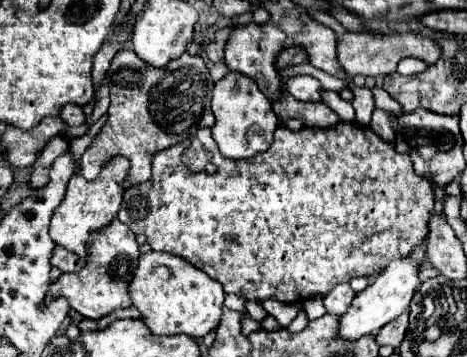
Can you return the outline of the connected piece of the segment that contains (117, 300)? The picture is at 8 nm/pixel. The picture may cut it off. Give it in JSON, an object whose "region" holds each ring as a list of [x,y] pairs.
{"region":[[[115,218],[113,224],[107,224],[107,228],[103,228],[103,232],[91,232],[87,272],[61,274],[59,280],[49,286],[47,298],[51,300],[53,296],[65,296],[73,310],[91,320],[99,320],[117,308],[129,308],[131,298],[127,286],[129,280],[133,278],[137,258],[139,258],[139,244],[135,240],[135,234]]]}

